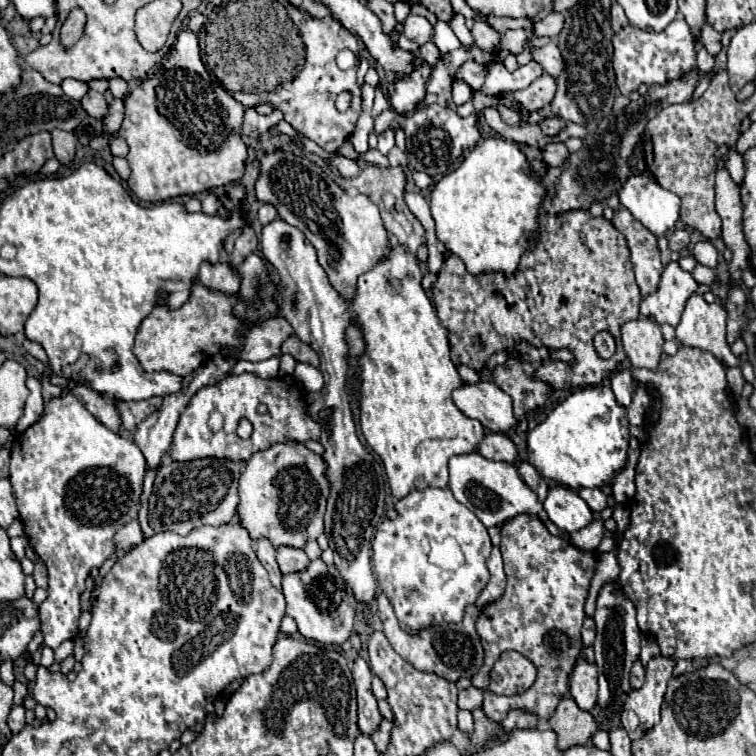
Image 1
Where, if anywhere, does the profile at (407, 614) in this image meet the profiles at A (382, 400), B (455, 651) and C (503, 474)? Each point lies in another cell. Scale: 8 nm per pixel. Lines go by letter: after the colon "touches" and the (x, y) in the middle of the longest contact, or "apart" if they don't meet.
A: touches (422, 489)
B: touches (424, 629)
C: touches (467, 508)

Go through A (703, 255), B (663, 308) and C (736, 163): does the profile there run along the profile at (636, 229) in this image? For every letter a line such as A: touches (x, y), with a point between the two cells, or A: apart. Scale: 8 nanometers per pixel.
A: apart
B: touches (658, 285)
C: apart

